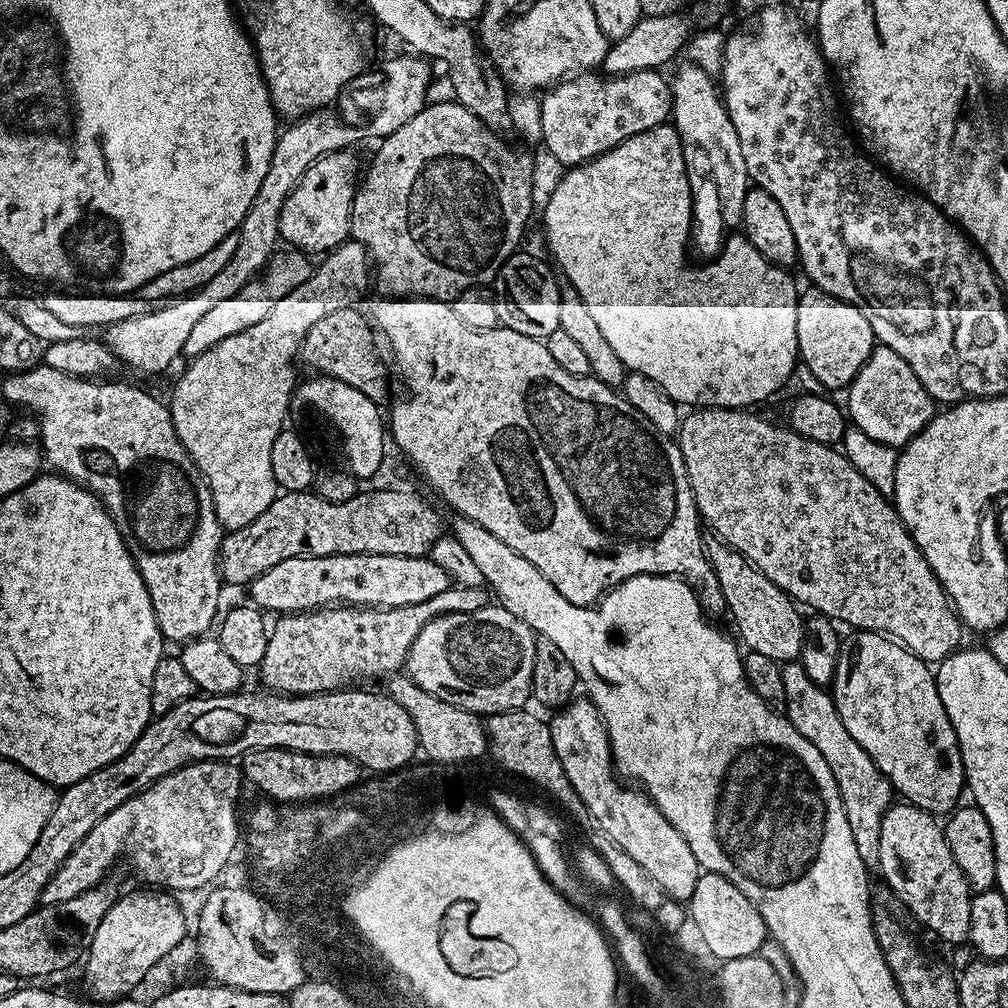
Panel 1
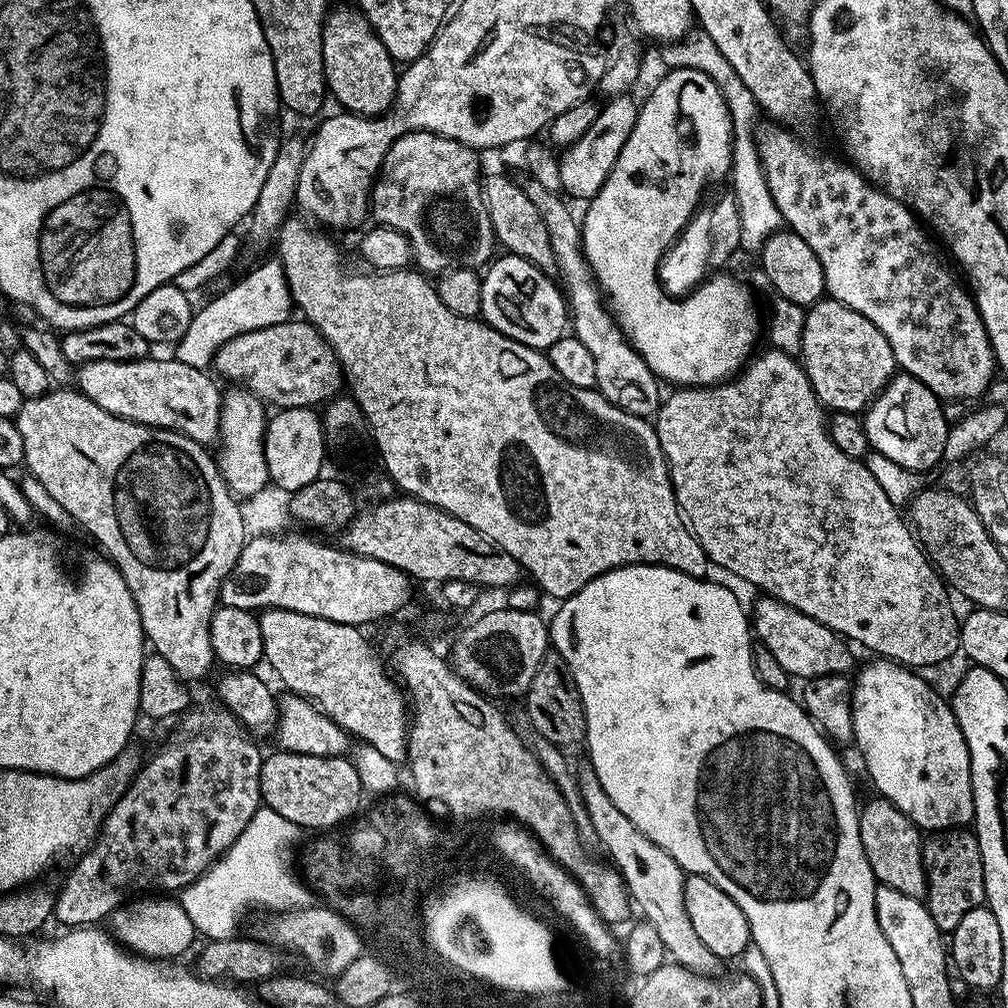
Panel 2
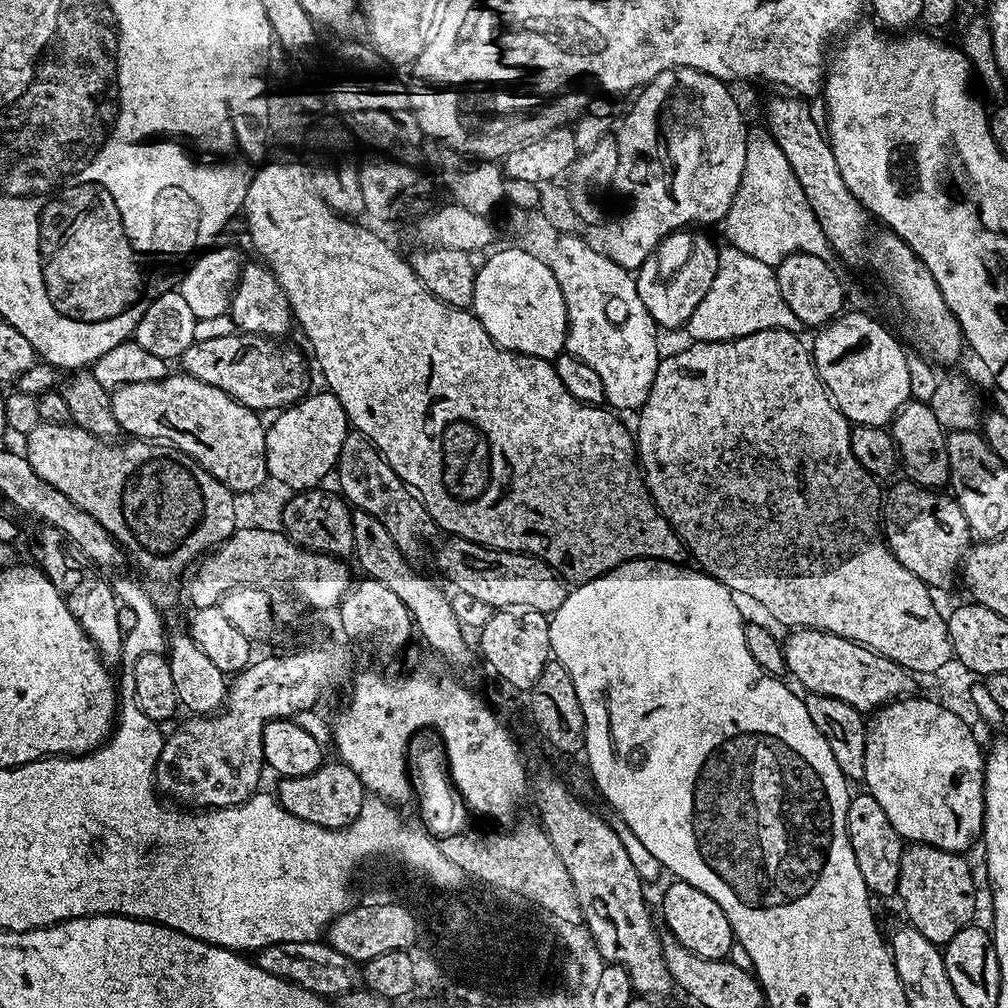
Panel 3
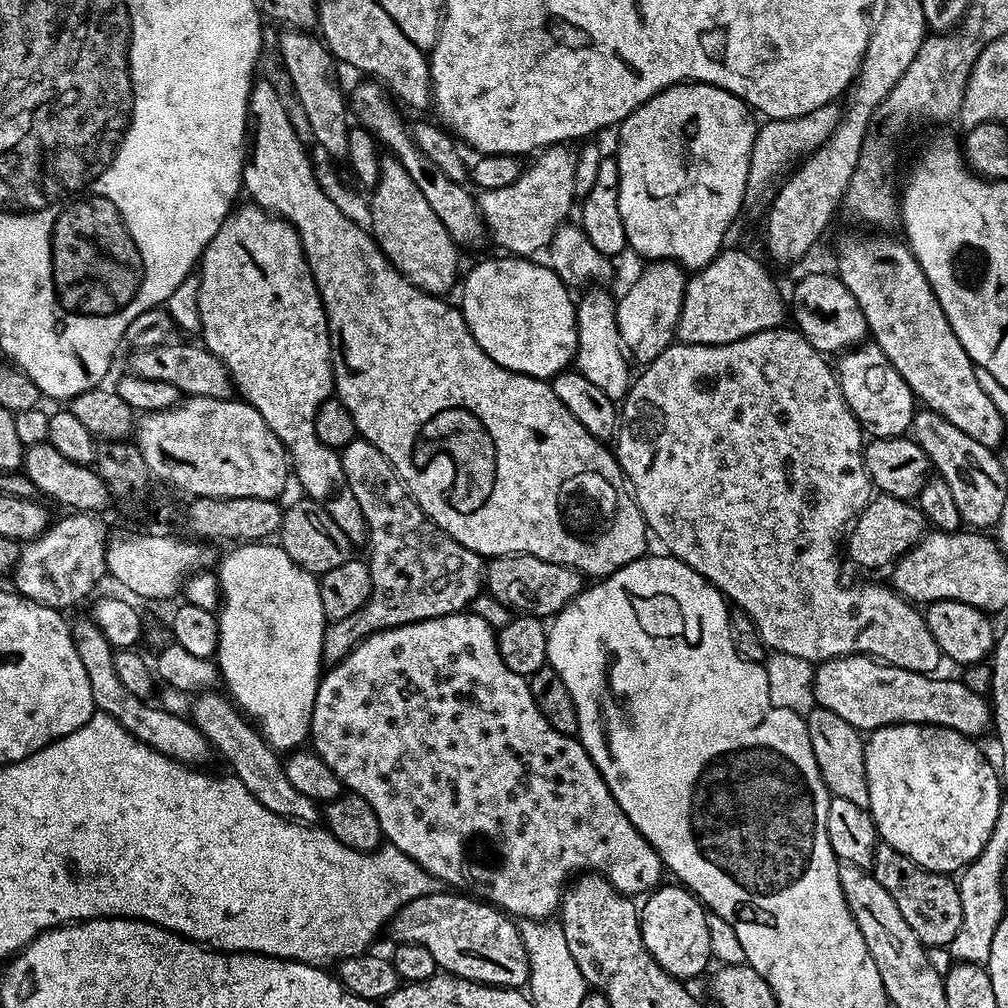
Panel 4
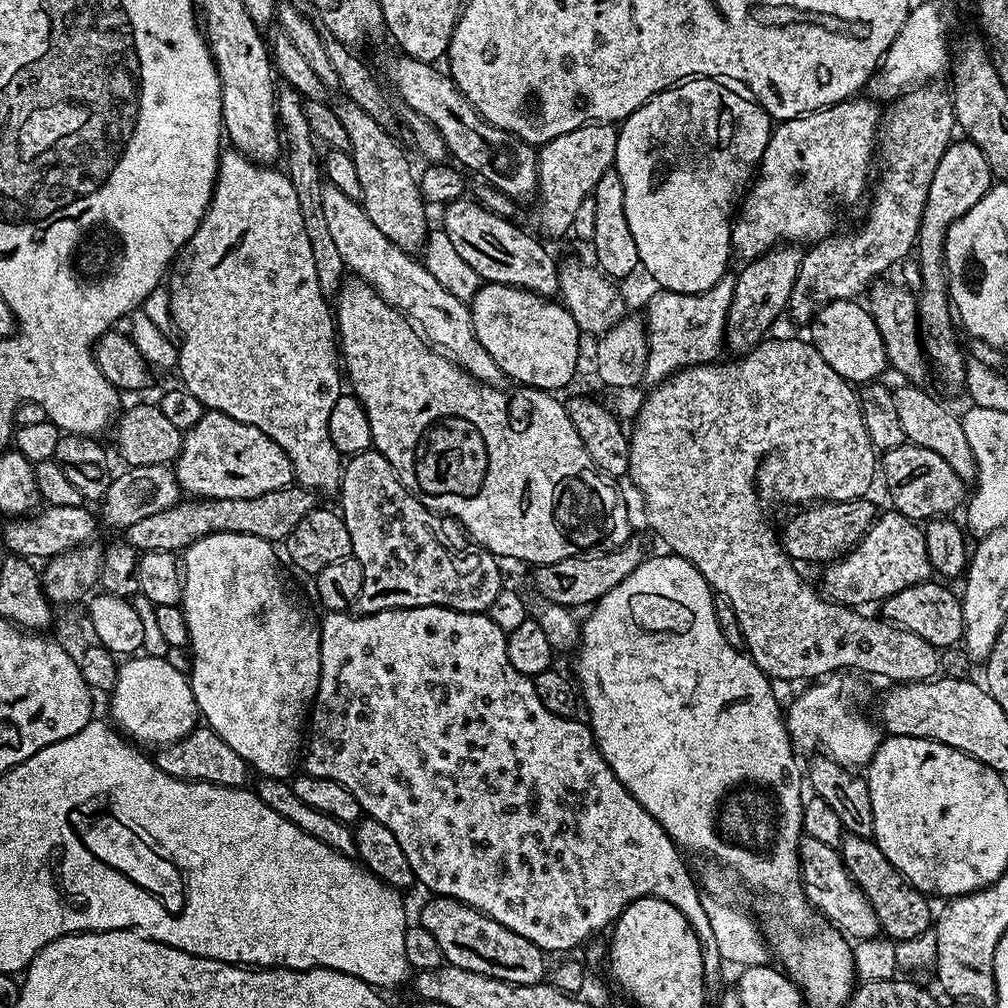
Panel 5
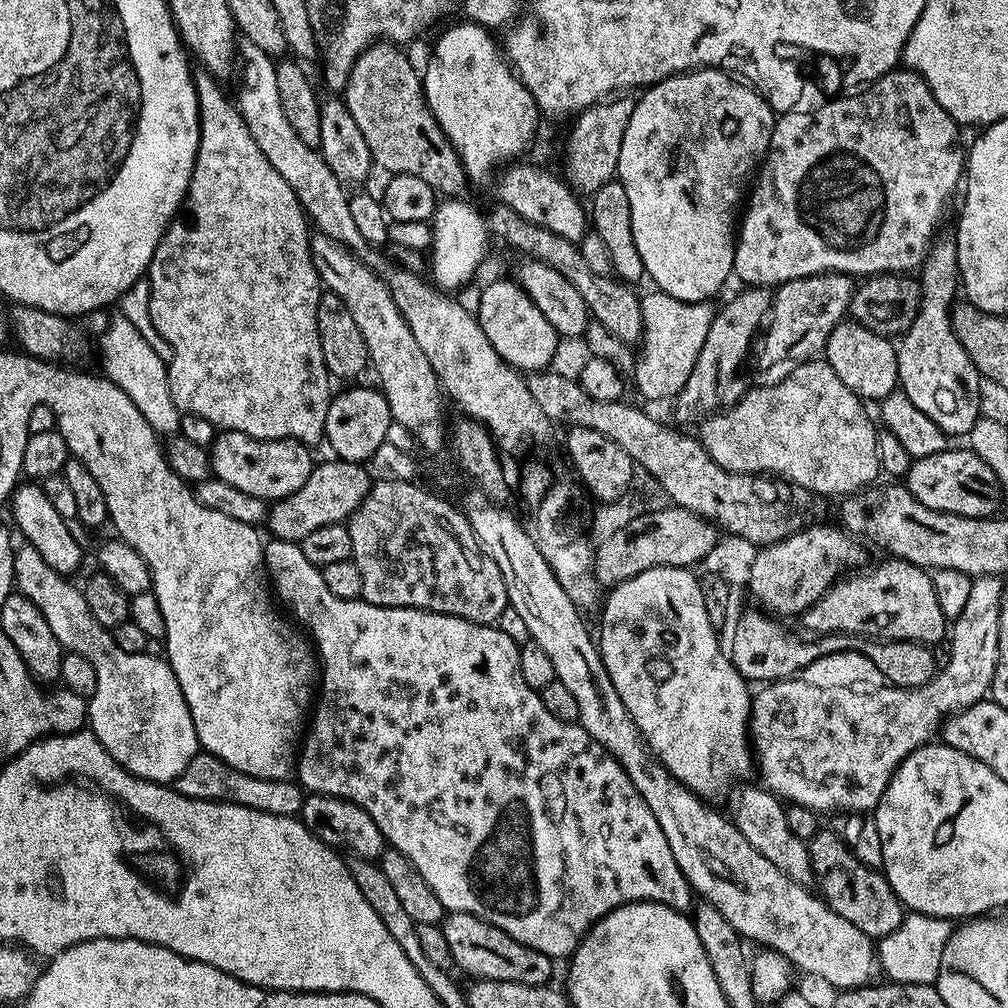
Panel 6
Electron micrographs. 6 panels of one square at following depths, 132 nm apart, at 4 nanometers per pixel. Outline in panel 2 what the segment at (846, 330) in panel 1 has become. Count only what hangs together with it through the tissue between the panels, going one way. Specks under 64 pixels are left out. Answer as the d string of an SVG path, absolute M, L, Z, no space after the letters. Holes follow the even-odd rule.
M831 298L820 299L804 316L800 356L816 399L832 412L863 413L898 371L886 334L858 310Z

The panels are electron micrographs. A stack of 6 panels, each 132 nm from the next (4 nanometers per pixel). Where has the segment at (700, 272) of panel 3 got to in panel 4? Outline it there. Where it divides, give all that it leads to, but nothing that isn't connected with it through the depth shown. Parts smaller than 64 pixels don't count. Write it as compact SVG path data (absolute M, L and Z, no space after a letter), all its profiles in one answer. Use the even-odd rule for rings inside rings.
M654 260L645 263L642 276L627 292L626 297L616 300L616 317L620 341L637 365L649 364L662 350L673 343L682 314L684 292L689 277L685 269L675 260ZM685 275L685 276L684 276ZM637 360L637 361L636 361Z

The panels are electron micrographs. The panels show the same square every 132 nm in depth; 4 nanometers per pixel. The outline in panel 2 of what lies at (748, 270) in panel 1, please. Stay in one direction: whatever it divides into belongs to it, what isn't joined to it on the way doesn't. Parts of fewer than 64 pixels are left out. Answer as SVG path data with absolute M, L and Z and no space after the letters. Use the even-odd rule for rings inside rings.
M674 68L665 71L665 76L652 88L652 93L645 98L644 104L639 105L634 130L630 138L626 138L626 146L622 146L622 154L618 154L618 162L614 162L614 170L610 170L610 178L598 190L593 200L587 201L588 208L582 215L580 226L580 246L584 249L584 256L592 271L592 277L600 285L601 293L612 313L616 317L616 324L624 332L624 337L629 344L633 344L638 354L650 366L650 370L661 381L669 380L672 386L707 386L709 384L722 384L733 374L739 373L750 357L757 351L756 339L762 336L762 322L760 326L760 312L756 309L756 300L752 297L753 289L747 283L739 284L732 276L720 276L724 274L712 274L707 277L699 286L695 287L688 295L679 298L669 296L660 284L657 276L660 260L664 258L666 251L677 240L679 234L691 220L693 213L697 211L696 203L704 192L708 180L720 180L729 175L732 171L732 119L730 110L722 98L722 90L702 70L690 70L689 68Z

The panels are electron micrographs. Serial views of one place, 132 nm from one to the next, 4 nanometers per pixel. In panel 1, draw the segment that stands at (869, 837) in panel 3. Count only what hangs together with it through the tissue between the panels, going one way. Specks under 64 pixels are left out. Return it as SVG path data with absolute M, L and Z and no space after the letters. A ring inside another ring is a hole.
M893 803L881 820L878 872L884 875L889 890L893 892L891 895L897 901L900 899L912 911L912 916L918 923L925 924L938 939L945 940L948 944L963 945L970 934L970 912L974 895L968 886L968 879L962 874L958 862L954 862L954 854L950 854L941 821L917 804L899 803Z

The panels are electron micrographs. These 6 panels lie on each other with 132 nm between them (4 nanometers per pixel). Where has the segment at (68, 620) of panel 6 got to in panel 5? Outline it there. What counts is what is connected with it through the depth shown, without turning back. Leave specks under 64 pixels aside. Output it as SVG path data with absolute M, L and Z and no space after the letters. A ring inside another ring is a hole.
M143 656L125 659L117 667L116 682L110 689L113 720L111 723L137 745L167 746L186 738L198 726L192 682L170 661L163 660L160 656Z

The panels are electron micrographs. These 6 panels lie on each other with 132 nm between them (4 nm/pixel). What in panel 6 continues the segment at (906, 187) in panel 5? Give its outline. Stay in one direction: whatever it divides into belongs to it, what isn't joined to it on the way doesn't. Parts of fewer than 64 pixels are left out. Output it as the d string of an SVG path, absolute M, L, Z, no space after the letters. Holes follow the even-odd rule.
M823 272L779 285L772 297L772 310L755 349L754 360L756 356L757 364L768 368L771 364L791 365L819 357L830 334L849 315L853 291L853 277L840 272Z

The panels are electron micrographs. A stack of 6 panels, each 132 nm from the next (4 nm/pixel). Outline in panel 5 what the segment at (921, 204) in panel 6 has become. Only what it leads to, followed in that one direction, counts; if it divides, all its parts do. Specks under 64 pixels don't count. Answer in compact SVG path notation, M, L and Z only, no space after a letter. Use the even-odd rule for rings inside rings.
M849 98L840 104L832 104L829 108L795 116L792 120L777 123L773 127L764 157L739 205L738 215L732 226L732 250L737 257L741 256L741 261L756 260L763 252L769 252L771 248L785 242L811 246L817 240L825 240L839 229L836 227L839 226L840 219L863 196L865 199L870 188L868 167L872 160L874 164L874 153L878 148L882 108L871 98L860 99Z

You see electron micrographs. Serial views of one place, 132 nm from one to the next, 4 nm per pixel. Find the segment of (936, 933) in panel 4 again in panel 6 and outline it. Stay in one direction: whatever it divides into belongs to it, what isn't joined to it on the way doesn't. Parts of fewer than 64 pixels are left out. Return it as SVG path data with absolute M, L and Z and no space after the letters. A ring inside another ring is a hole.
M835 830L817 832L814 839L807 841L807 845L815 883L820 883L819 895L834 910L834 914L846 918L846 922L858 926L862 934L873 938L881 938L898 930L906 909L898 894L894 894L883 871L858 862L858 858L854 858L844 839Z

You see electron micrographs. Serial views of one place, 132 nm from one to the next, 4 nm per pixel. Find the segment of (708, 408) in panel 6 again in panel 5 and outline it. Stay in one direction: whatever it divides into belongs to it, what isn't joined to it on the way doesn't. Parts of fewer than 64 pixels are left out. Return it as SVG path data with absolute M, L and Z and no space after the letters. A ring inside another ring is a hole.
M777 246L763 252L756 260L743 265L740 276L735 277L733 300L730 302L728 321L725 324L724 341L737 357L744 356L760 345L769 335L772 323L785 315L788 299L794 290L794 278L798 278L802 252L796 246Z

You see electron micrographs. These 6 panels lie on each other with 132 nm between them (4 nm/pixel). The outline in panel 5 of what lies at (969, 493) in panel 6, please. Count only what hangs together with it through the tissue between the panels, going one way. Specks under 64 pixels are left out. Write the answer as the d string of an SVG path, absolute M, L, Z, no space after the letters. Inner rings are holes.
M905 442L894 450L883 453L878 460L878 468L888 487L891 507L914 522L927 522L933 518L944 518L966 500L966 482L950 470L950 462L934 450L926 450L917 444Z

